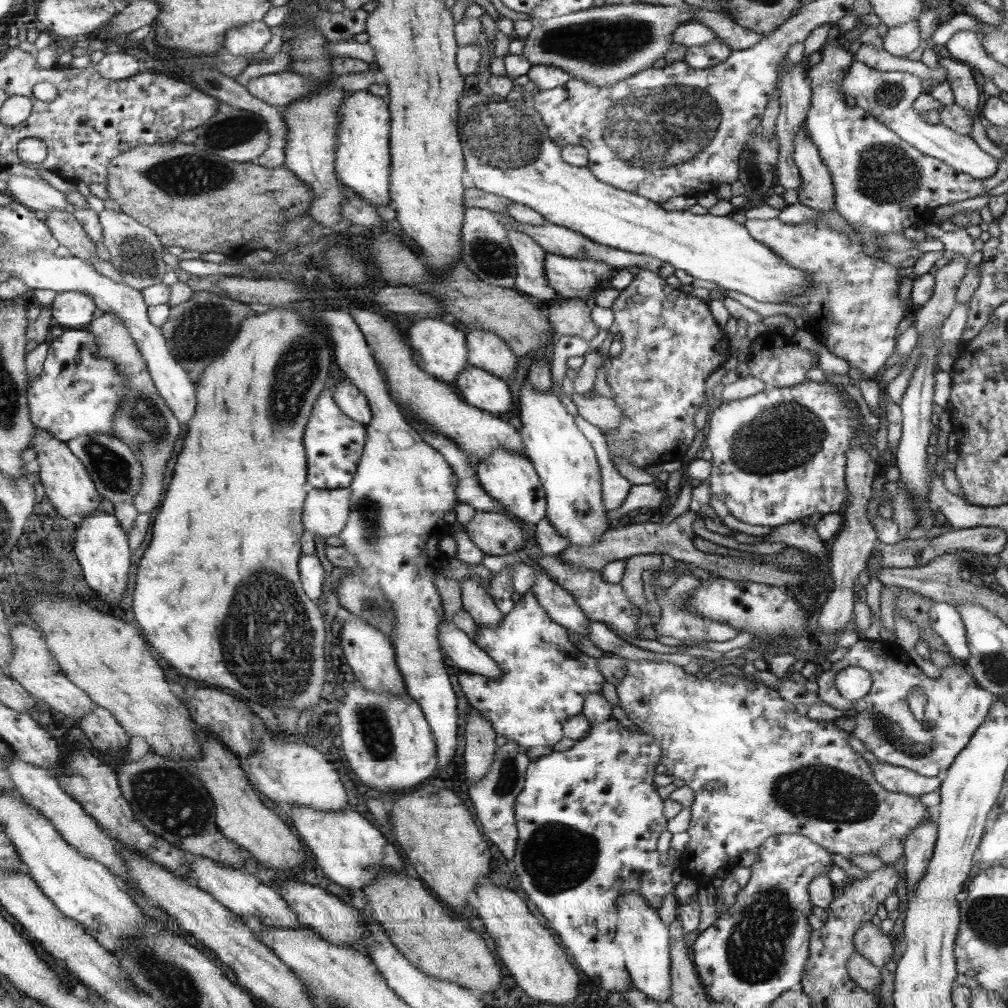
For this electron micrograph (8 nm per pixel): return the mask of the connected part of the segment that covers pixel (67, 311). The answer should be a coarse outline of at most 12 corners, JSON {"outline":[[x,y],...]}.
{"outline":[[81,292],[57,293],[54,324],[88,329],[95,299]]}

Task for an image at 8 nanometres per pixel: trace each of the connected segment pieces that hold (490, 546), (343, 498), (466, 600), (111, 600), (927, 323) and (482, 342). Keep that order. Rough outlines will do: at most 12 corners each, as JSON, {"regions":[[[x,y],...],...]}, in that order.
{"regions":[[[476,510],[465,530],[491,556],[525,548],[504,513]],[[350,487],[309,490],[303,525],[339,536],[353,508]],[[460,581],[463,609],[477,625],[498,628],[504,614],[490,594]],[[97,510],[74,552],[95,599],[116,606],[130,572],[128,537]],[[955,254],[933,274],[933,295],[916,309],[919,335],[941,326],[957,304],[968,259]],[[481,328],[466,337],[472,366],[504,381],[518,358],[503,338]]]}

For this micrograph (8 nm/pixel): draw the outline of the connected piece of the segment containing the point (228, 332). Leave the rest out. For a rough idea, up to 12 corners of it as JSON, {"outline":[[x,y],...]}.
{"outline":[[212,290],[171,307],[163,334],[196,381],[257,310]]}

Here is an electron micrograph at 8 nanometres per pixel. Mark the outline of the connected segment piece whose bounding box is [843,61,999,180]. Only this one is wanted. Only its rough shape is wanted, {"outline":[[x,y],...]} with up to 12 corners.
{"outline":[[852,62],[843,94],[900,139],[972,178],[999,161],[912,105],[922,79]]}

